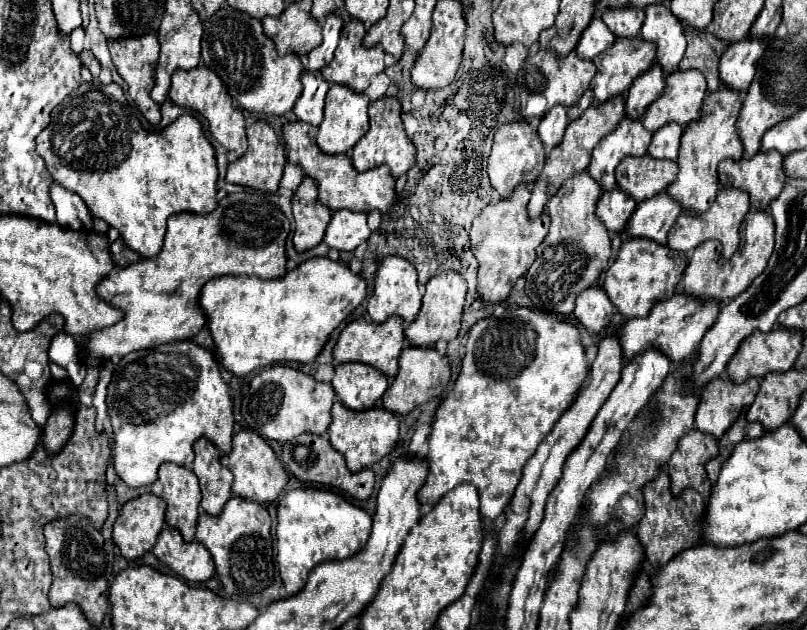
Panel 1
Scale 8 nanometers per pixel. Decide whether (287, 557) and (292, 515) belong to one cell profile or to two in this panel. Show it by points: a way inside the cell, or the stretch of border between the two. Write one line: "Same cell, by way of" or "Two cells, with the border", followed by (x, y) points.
Same cell, by way of (298, 553), (285, 525)

